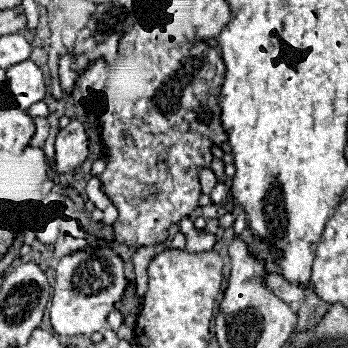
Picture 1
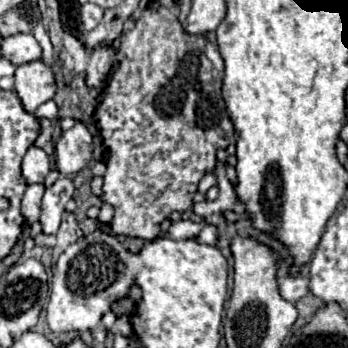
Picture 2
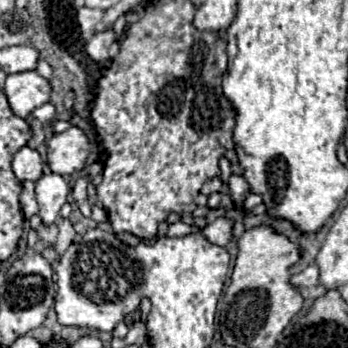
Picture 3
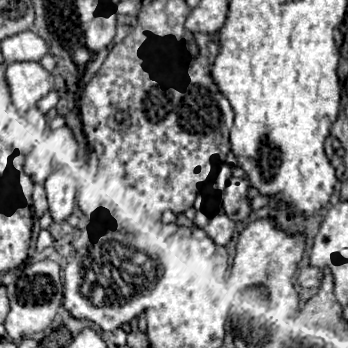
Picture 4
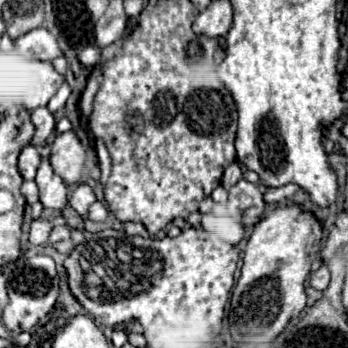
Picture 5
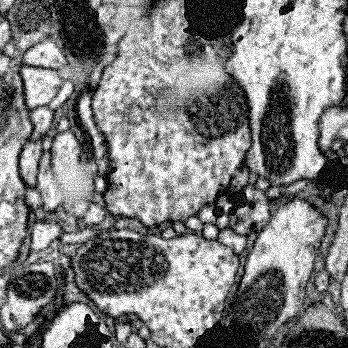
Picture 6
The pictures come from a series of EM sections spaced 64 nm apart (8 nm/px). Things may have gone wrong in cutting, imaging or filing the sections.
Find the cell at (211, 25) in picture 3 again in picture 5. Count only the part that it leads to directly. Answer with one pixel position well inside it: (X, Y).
(216, 21)

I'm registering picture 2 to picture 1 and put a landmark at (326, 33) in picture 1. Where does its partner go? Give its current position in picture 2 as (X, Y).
(326, 37)

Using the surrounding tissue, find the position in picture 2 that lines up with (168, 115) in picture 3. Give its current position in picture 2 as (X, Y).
(168, 118)

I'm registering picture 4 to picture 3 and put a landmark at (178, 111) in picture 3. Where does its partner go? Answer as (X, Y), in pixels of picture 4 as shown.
(168, 111)

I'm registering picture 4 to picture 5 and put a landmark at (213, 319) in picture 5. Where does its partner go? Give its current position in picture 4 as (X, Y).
(218, 325)

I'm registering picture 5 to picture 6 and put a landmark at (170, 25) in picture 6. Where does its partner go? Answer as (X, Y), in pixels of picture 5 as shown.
(168, 23)

